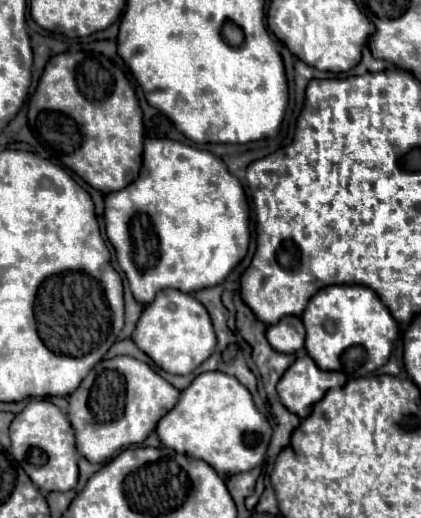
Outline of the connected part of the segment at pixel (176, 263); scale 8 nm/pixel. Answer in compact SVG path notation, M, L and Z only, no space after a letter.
M146 138L144 141L143 151L143 168L141 168L141 174L135 182L131 182L125 190L121 192L113 192L113 194L107 194L105 196L105 232L107 232L107 238L109 242L113 244L115 248L115 254L117 254L117 264L119 268L125 272L127 280L129 280L129 286L131 286L131 292L133 292L133 298L139 302L139 304L149 304L153 302L155 294L159 290L165 290L165 288L177 288L185 294L195 294L197 290L203 290L203 288L213 288L213 286L219 286L225 282L225 278L231 274L231 270L245 258L247 254L247 248L249 248L249 206L247 206L247 198L245 198L245 192L243 192L243 186L241 182L231 176L225 168L225 162L221 158L217 158L215 154L207 152L207 150L199 150L199 148L193 148L193 146L187 146L187 144L181 142L175 142L175 140L169 140L169 138Z

